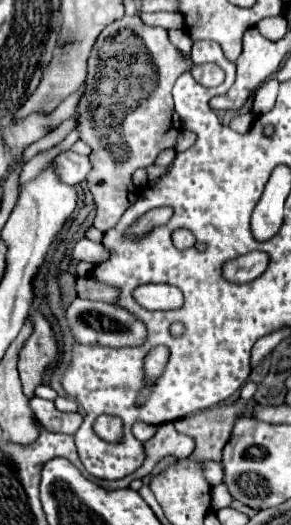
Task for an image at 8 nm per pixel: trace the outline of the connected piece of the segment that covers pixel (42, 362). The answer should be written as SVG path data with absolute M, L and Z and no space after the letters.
M38 311L28 315L32 323L32 335L26 339L18 355L18 373L26 397L34 397L34 389L42 383L44 369L56 363L56 339L50 323Z

